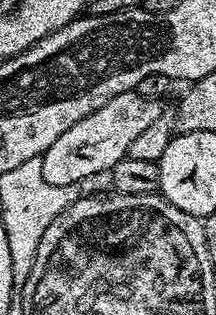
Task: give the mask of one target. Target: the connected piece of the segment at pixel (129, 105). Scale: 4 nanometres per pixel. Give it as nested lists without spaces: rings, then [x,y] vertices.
[[[138,92],[114,95],[110,103],[98,107],[98,111],[86,115],[86,119],[78,119],[70,131],[58,135],[58,139],[50,143],[40,158],[42,179],[55,185],[80,185],[87,177],[107,174],[122,158],[128,156],[130,143],[134,143],[134,139],[138,139],[138,135],[142,135],[142,131],[146,131],[146,127],[150,127],[161,112],[160,101],[143,97]]]

